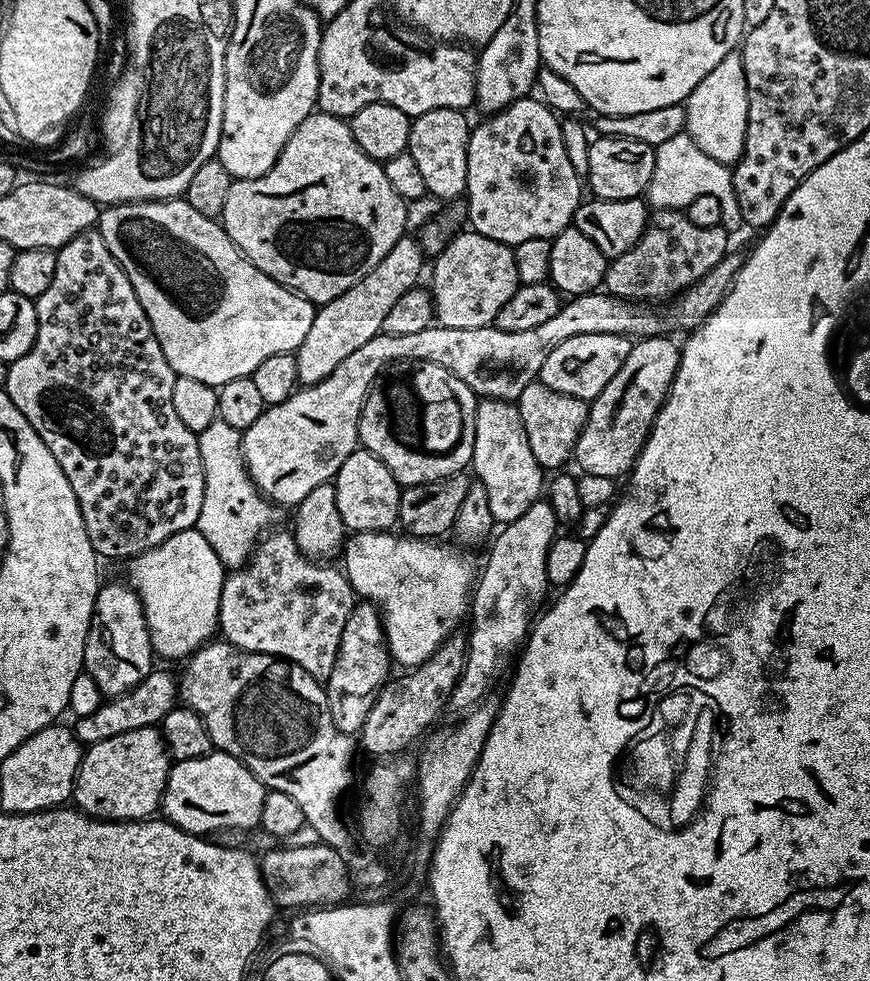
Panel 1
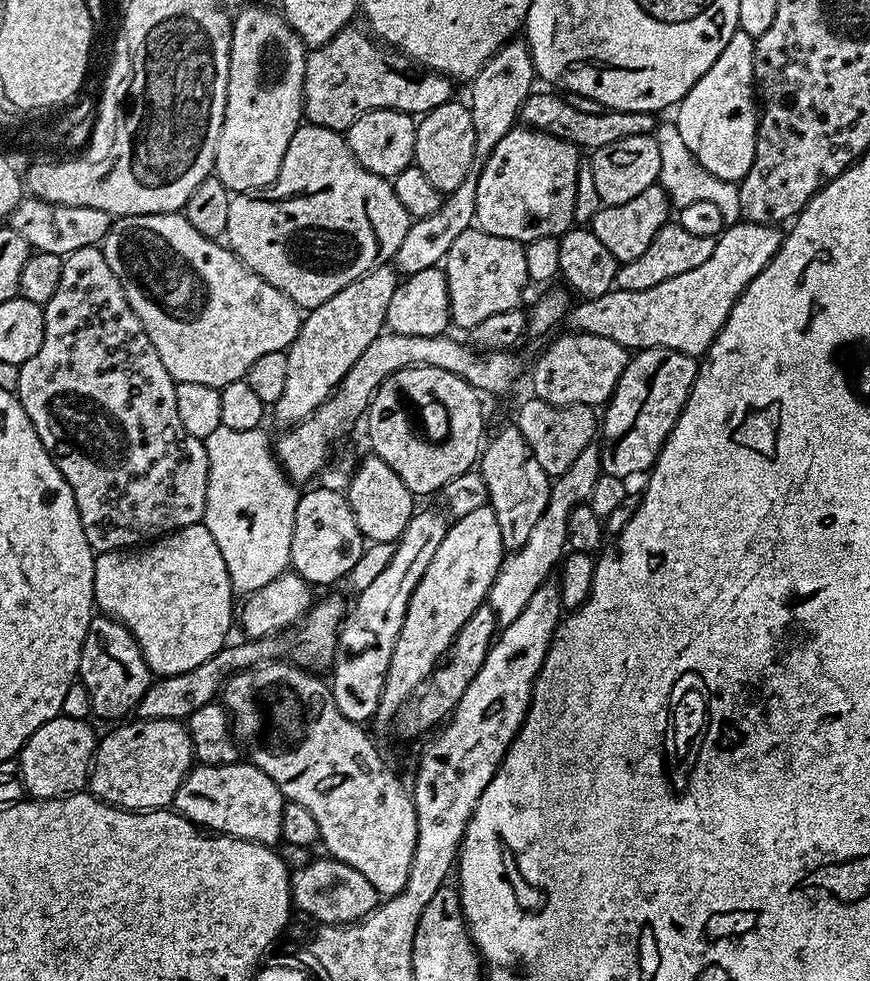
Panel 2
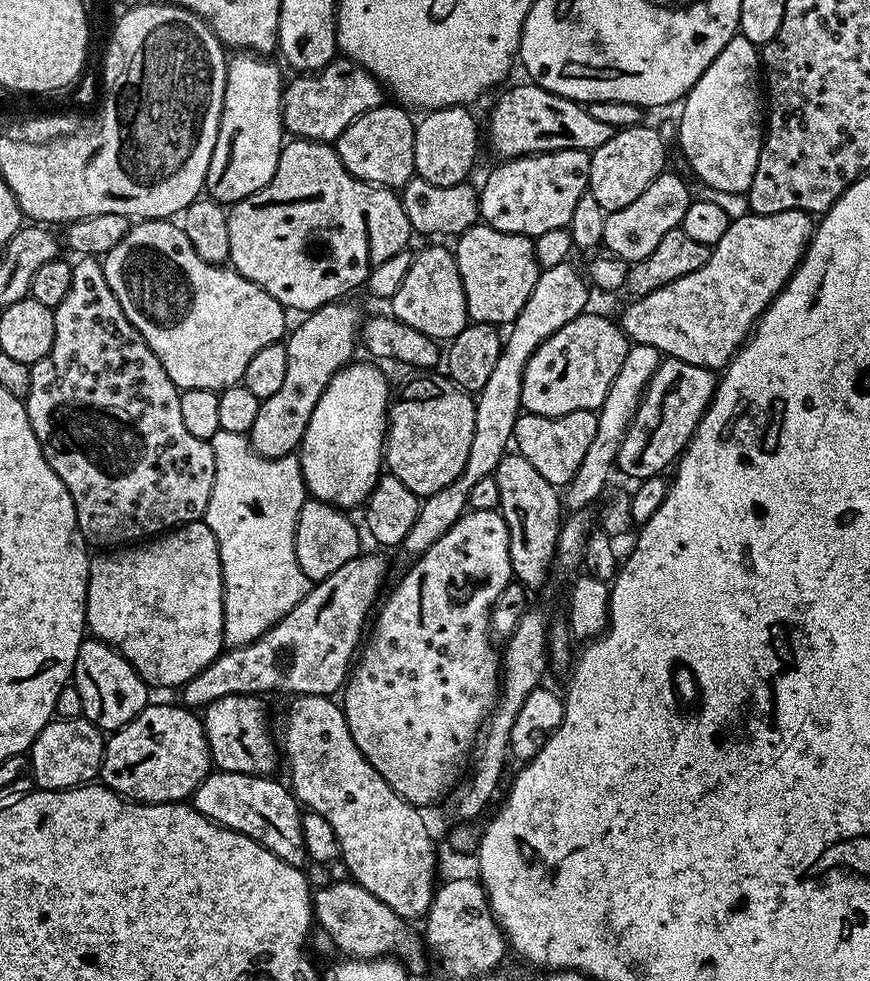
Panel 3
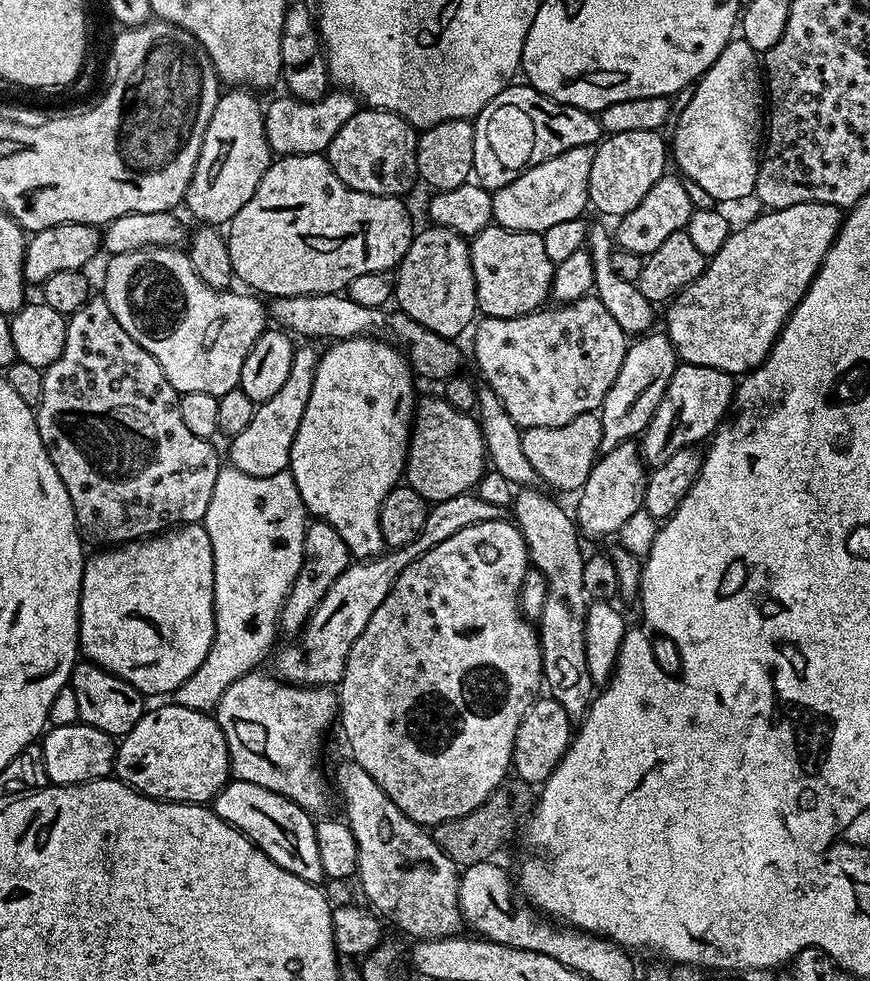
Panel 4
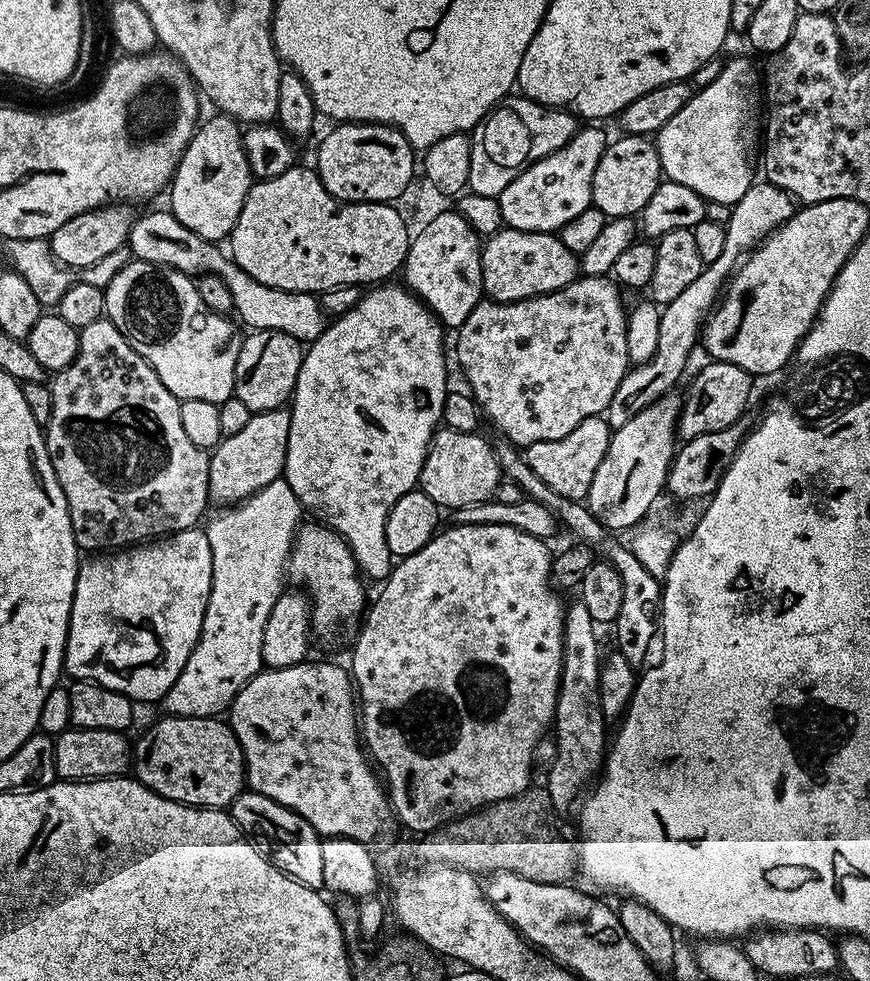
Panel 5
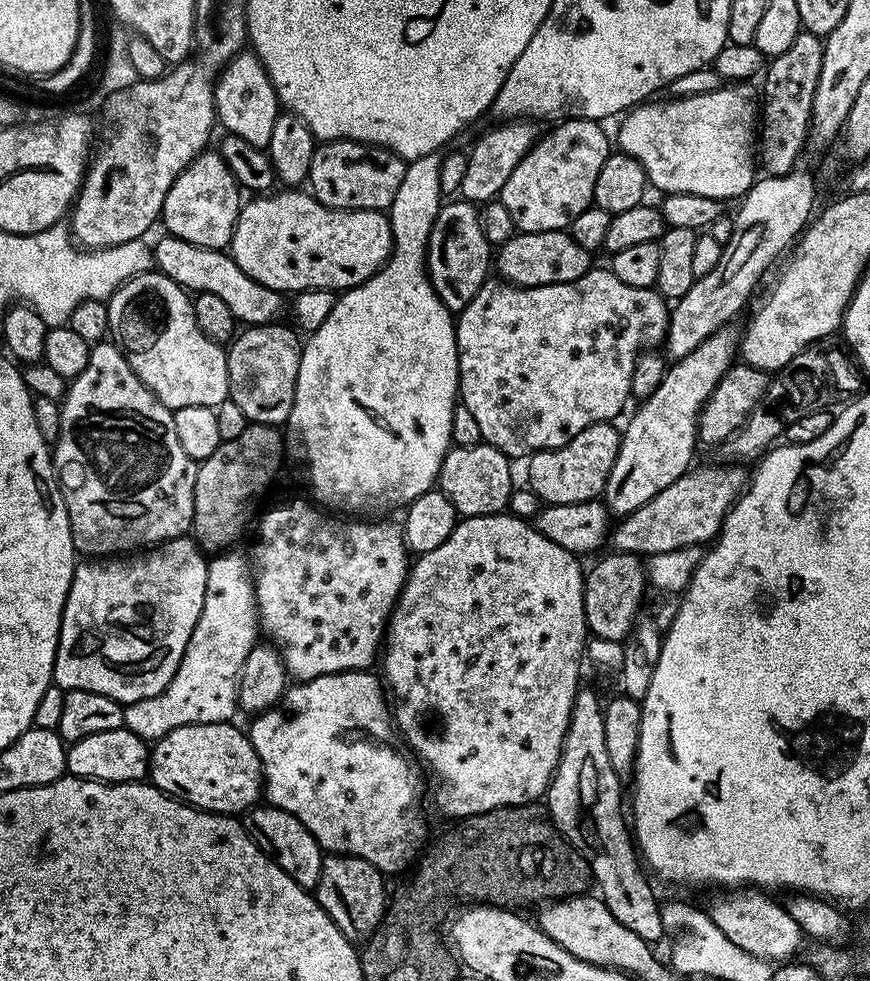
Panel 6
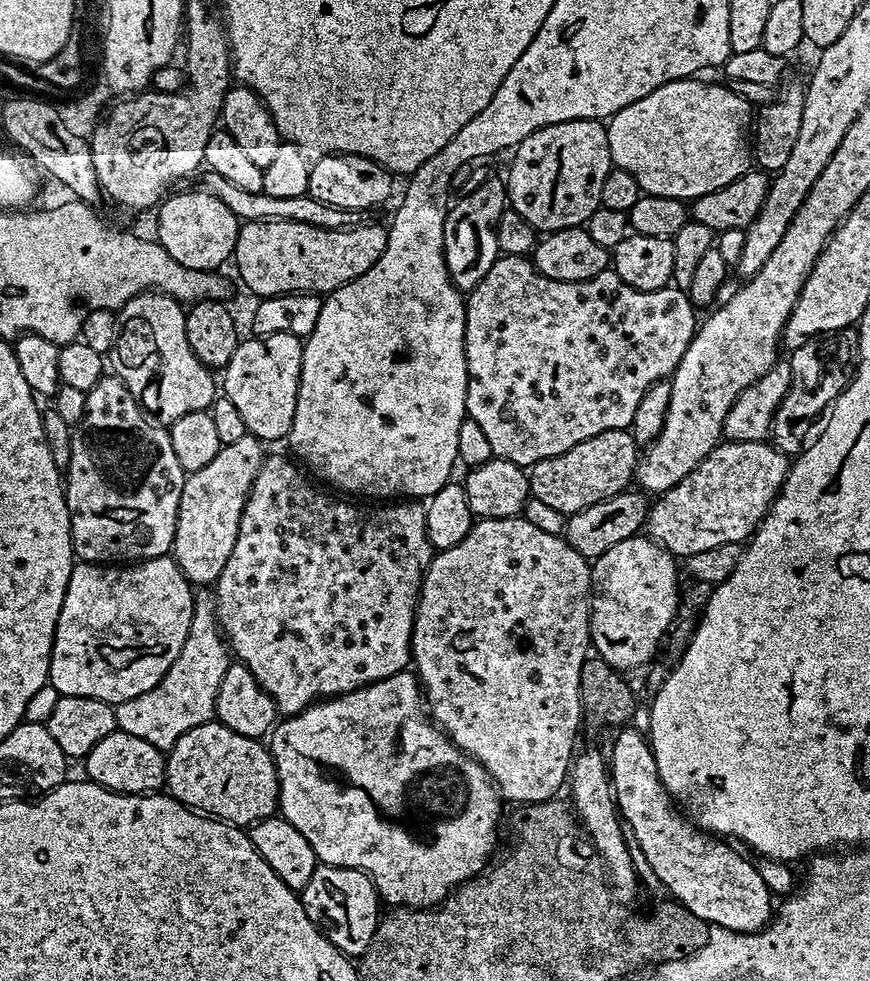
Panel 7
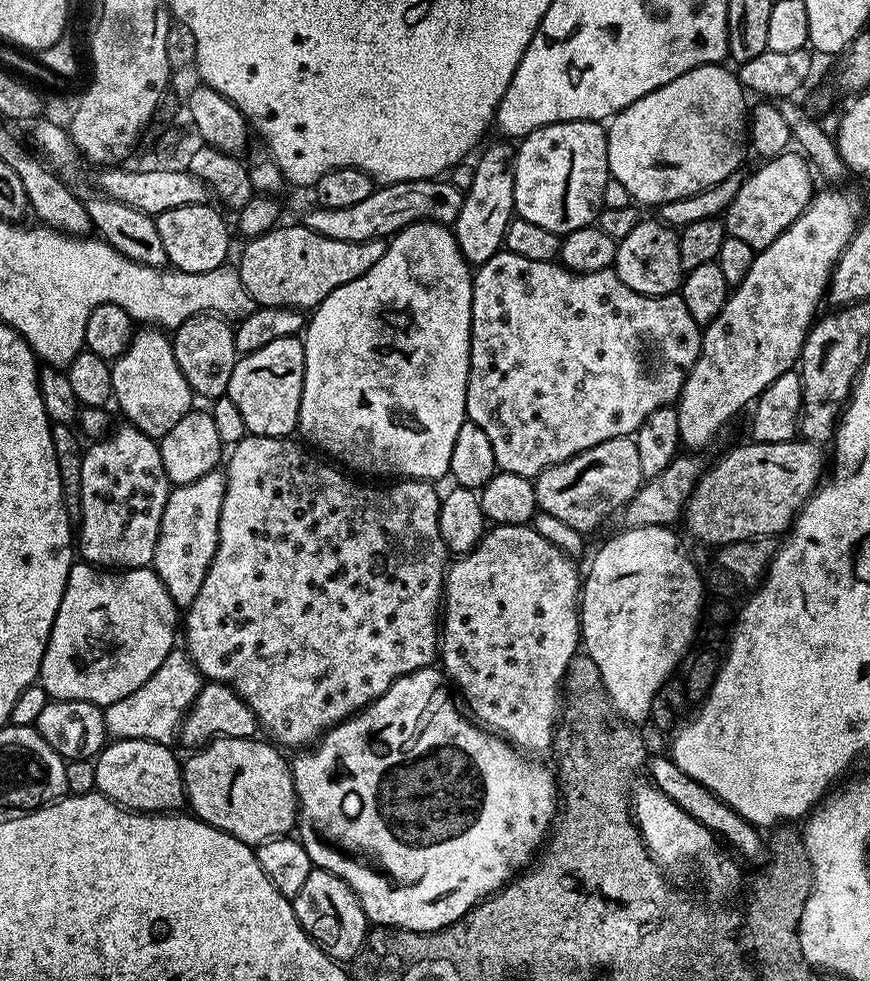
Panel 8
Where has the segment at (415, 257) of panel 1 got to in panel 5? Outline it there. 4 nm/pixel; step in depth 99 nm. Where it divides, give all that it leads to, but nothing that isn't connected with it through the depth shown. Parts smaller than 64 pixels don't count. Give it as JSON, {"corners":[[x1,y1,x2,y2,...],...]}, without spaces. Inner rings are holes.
{"corners":[[287,407,253,414,246,430,223,437,208,457,208,494,220,506,231,506,252,496,259,488,281,479,290,438,292,413]]}

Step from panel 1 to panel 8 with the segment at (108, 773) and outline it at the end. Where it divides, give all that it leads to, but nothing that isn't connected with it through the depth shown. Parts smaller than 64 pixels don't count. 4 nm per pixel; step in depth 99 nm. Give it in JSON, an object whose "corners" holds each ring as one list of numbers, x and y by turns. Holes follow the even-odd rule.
{"corners":[[217,736,182,764,186,804,196,819,213,824,249,846,287,836,298,824,289,761,286,756,284,760,285,753,275,743,258,739]]}

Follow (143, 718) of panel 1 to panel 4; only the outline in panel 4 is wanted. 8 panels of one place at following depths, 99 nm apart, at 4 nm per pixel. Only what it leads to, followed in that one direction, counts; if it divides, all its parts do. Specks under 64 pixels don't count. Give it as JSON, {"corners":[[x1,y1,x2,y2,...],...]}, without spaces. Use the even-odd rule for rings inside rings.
{"corners":[[475,491,463,492,454,498,446,498,442,502,432,504,426,514,426,522,422,522,422,530,406,546,385,550,370,560,356,560,349,564,344,573,333,582,325,597,310,614,309,620,299,633,300,648,296,644,288,644,285,648,277,647,271,657,272,668,277,680,285,684,303,684,305,686,336,686,346,670,346,658,350,654,350,646,358,642,358,634,366,630,366,622,370,622,370,614,382,606,386,594,398,582,402,570,410,566,422,554,434,550,450,534,458,534,458,530,466,530,466,526,474,526,478,522,505,519,506,509,486,502]]}

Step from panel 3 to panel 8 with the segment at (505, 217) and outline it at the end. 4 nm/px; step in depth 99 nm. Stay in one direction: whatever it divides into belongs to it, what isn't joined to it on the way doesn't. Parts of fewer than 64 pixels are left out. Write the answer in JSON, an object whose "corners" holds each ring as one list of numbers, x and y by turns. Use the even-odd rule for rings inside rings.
{"corners":[[595,120,543,124,519,144,512,165,515,215,557,234,589,227,602,207,602,190,610,179,605,125]]}

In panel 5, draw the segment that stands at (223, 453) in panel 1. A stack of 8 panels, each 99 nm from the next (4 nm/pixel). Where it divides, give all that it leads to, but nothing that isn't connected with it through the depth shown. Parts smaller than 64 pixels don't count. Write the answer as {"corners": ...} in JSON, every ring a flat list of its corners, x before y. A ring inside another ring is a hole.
{"corners":[[281,478,262,486,254,495,246,497,240,503,225,507,212,521,207,521,209,524,206,524,206,531,212,551,212,589,206,614,202,618,200,640,194,646,190,658,186,658,182,674,178,674,174,686,170,686,170,690,164,695,162,707,167,715,219,717,231,709,242,686,246,686,248,680,252,680,261,672,262,634,265,633,266,620,270,616,276,597,282,592,280,583,285,583,286,580,292,540,296,537,296,529,302,523,300,515,300,499]]}

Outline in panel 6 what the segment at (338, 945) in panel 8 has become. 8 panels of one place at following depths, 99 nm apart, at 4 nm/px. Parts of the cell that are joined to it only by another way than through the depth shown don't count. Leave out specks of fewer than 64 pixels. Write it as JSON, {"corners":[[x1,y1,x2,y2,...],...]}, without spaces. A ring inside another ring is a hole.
{"corners":[[329,855,324,861,320,877,314,889,316,901,330,914,334,926,342,930,347,940,364,942,375,932,380,921,384,919,386,900,384,904,385,873,376,869,373,864,357,856]]}

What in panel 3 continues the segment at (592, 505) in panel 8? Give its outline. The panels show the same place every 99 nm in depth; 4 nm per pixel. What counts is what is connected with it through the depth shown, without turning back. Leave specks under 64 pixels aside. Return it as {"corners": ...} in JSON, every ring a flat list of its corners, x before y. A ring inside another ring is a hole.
{"corners":[[593,409,574,410,570,414,561,416,543,416,533,412,521,411,518,422,514,422,514,434,512,444,515,451,546,482,557,486,566,486,578,474,578,466,582,466,582,458,586,455,586,450,590,450,590,441,594,439,595,432,598,431,598,418]]}

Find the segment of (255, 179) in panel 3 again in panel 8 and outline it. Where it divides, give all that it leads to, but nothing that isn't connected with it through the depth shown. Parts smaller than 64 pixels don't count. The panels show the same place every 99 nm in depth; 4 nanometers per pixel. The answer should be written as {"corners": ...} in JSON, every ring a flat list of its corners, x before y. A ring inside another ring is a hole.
{"corners":[[211,203,178,206,177,209,166,210,155,217,158,234,162,238,162,246,166,246,168,264,173,269,190,274,202,274,206,270,225,267,228,256,228,224,220,217,219,207,211,208]]}

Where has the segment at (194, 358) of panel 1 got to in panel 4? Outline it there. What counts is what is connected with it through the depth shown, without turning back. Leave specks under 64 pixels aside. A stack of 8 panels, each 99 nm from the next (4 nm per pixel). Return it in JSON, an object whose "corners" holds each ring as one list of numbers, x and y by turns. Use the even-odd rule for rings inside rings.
{"corners":[[150,247,142,250,134,250,130,254,118,254,111,257,107,261,108,269,104,272,104,289,102,295,104,300,110,306,110,314,114,314,114,318,118,318,118,326,122,326,122,330,126,330,126,334,130,334,130,338,134,338,134,342,138,342,138,346,142,346,142,350,146,350,158,362,158,366,162,366,162,370,166,374,166,378,170,382,170,386,176,388,177,393,197,392,198,394,214,394,221,396,230,390,234,390,240,382,242,374,242,362,246,362,246,354,250,354,250,350,254,346,254,342,258,342,258,338,265,332,266,325,269,323,270,316,264,308,259,304,257,297,252,294,243,296,237,290,221,290,206,286,206,282,202,282,202,278,198,278,198,274,194,270,194,266,190,266,190,258,187,251,180,248,158,248]]}

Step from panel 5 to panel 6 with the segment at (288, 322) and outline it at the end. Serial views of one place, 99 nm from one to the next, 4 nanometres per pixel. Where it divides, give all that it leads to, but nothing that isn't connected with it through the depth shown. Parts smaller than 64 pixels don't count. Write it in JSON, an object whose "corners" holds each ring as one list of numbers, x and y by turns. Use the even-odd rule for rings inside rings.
{"corners":[[161,235,161,240,154,244,154,264,159,271,164,272,174,282,178,282,189,293,218,294,226,306,236,315,237,321,244,326,271,324,283,306,285,297,279,292,270,290,254,278,250,278,238,266,238,262,227,251,219,248,203,248,190,242,182,242,182,238]]}

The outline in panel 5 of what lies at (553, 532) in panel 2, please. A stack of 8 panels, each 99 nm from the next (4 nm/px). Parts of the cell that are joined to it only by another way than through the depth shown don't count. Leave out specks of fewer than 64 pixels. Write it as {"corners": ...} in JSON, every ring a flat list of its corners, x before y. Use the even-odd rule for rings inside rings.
{"corners":[[753,182,750,190,746,190,746,194,738,198,731,209,722,258,714,258,714,262,704,265,702,274,698,274,696,281,679,298,663,305,658,322,658,348,646,362,629,367,622,382,618,382,618,390,614,390,614,398,610,398,606,413,609,428,621,428,626,422,630,422,630,418,634,418,634,414,638,414,638,410,646,410,650,402,677,387,676,383,688,364,688,355,698,348,704,322,709,312,716,307,732,273,753,248,757,248,774,229,782,227,792,217,794,201,786,190,778,186,767,182]]}

